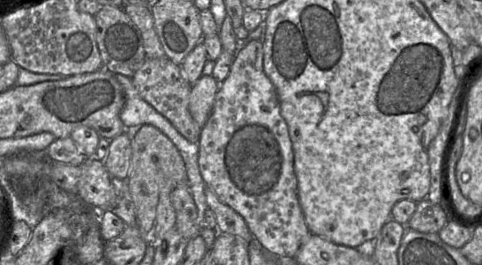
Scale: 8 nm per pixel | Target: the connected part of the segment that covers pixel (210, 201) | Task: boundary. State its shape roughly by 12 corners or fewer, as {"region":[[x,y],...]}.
{"region":[[209,187],[205,195],[218,233],[254,237],[244,218],[221,202]]}

